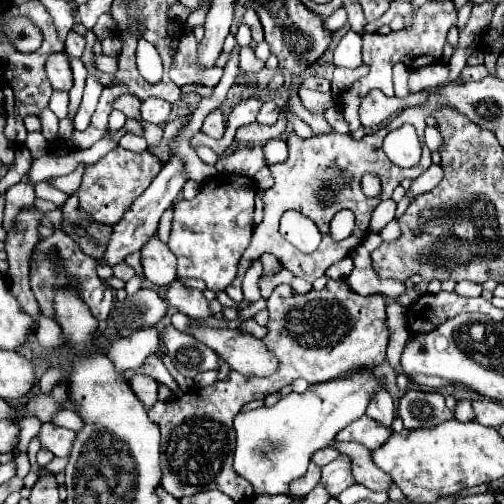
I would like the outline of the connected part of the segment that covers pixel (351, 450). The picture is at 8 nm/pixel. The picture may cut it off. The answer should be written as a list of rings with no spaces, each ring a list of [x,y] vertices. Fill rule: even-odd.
[[[339,441],[331,443],[331,447],[339,447],[343,455],[347,453],[353,459],[353,475],[357,483],[365,485],[369,491],[389,491],[393,479],[391,475],[375,467],[371,459],[371,451],[367,447],[363,447],[361,443],[339,443]]]

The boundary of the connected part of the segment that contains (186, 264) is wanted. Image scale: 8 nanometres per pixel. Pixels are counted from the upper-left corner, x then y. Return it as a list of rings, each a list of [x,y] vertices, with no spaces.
[[[217,175],[209,183],[203,183],[201,191],[197,197],[191,201],[181,199],[175,203],[173,209],[173,221],[171,221],[171,237],[169,237],[169,249],[175,253],[179,265],[177,265],[177,275],[179,277],[195,277],[203,279],[207,283],[207,289],[211,291],[223,291],[231,281],[237,277],[237,265],[243,255],[243,251],[251,243],[253,235],[253,197],[255,197],[255,187],[251,179],[247,177],[233,177],[227,181],[227,175]]]

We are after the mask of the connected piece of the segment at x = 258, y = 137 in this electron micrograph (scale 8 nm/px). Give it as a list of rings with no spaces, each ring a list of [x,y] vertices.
[[[279,121],[275,125],[259,125],[259,123],[251,123],[251,125],[245,125],[245,127],[239,127],[237,135],[235,135],[235,141],[237,143],[259,143],[259,145],[265,145],[267,141],[271,139],[277,139],[285,133],[285,125],[287,121]]]

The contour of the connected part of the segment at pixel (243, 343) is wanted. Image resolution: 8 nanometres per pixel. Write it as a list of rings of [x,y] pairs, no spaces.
[[[189,323],[187,333],[191,337],[199,339],[201,343],[205,343],[209,349],[213,349],[229,365],[229,369],[233,369],[245,377],[269,377],[279,367],[277,357],[267,349],[267,345],[261,339],[253,337],[251,333],[243,333],[241,329],[225,329],[225,327],[215,329],[215,327],[207,327],[207,325]]]

